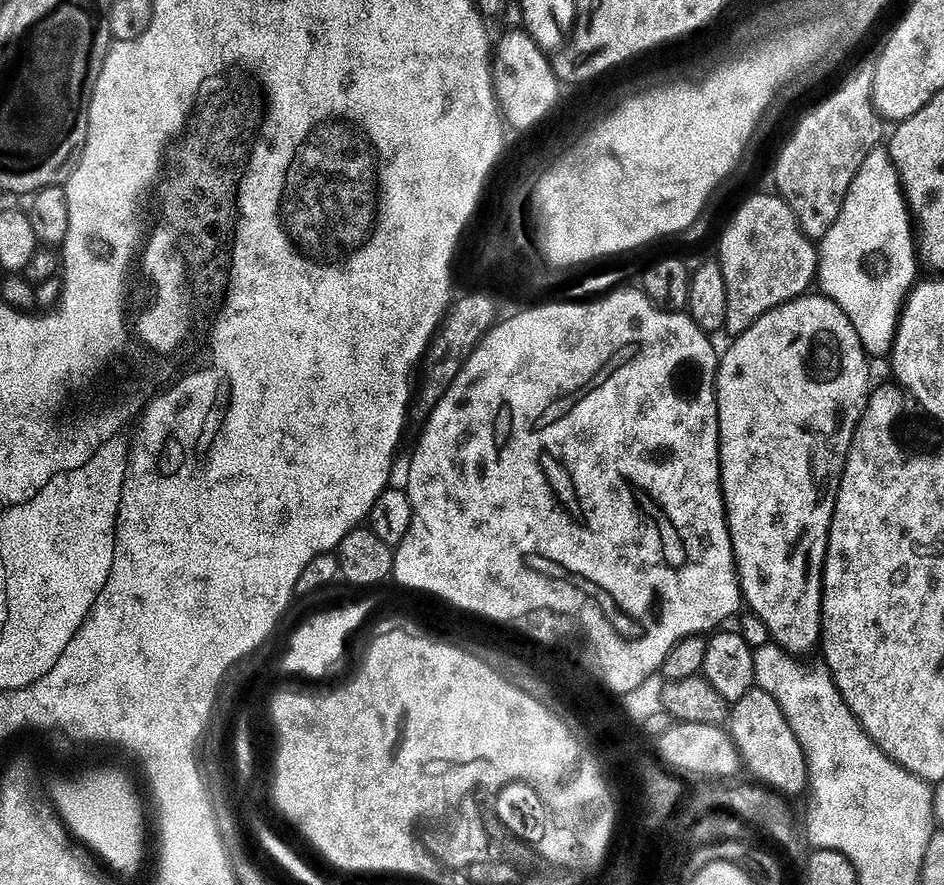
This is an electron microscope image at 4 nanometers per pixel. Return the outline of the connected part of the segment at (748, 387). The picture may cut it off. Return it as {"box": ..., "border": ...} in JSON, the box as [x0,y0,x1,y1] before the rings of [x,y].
{"box":[716,294,874,658],"border":[[[809,294],[797,300],[786,302],[767,312],[750,330],[731,341],[728,353],[720,356],[720,372],[716,376],[716,397],[718,398],[718,418],[720,419],[720,481],[724,491],[724,509],[728,511],[728,529],[732,539],[732,549],[736,555],[736,571],[747,593],[746,600],[752,603],[751,611],[764,620],[771,639],[788,653],[797,658],[815,650],[822,640],[822,613],[824,611],[824,560],[828,557],[828,535],[832,529],[832,519],[836,513],[836,499],[840,493],[840,483],[844,477],[844,467],[848,452],[852,449],[852,439],[868,405],[868,398],[874,391],[870,357],[858,338],[858,330],[846,318],[844,311],[829,296]]]}

